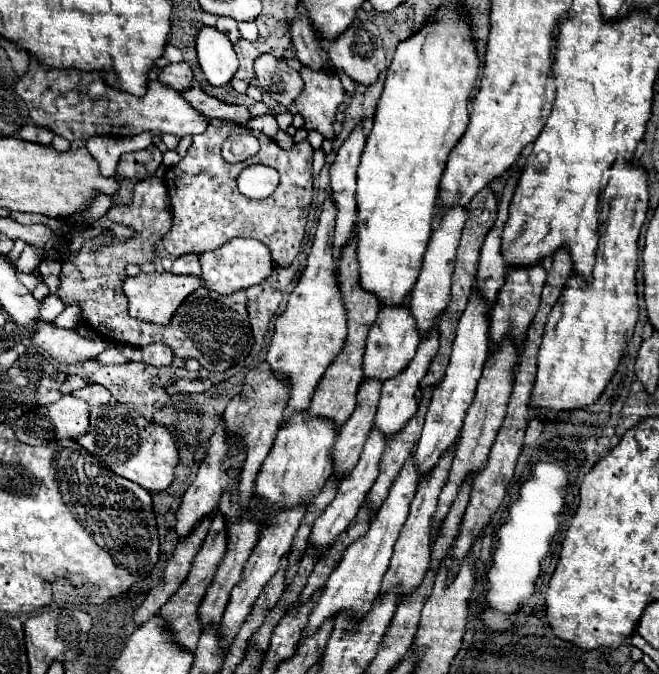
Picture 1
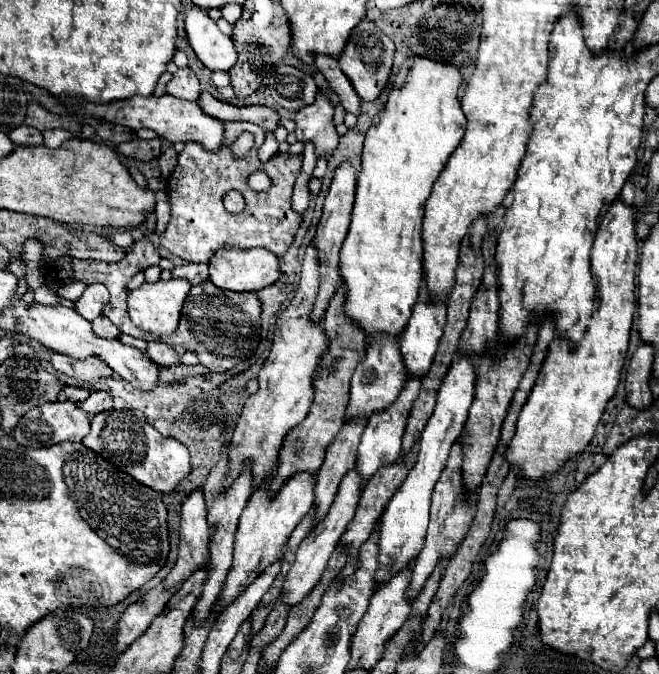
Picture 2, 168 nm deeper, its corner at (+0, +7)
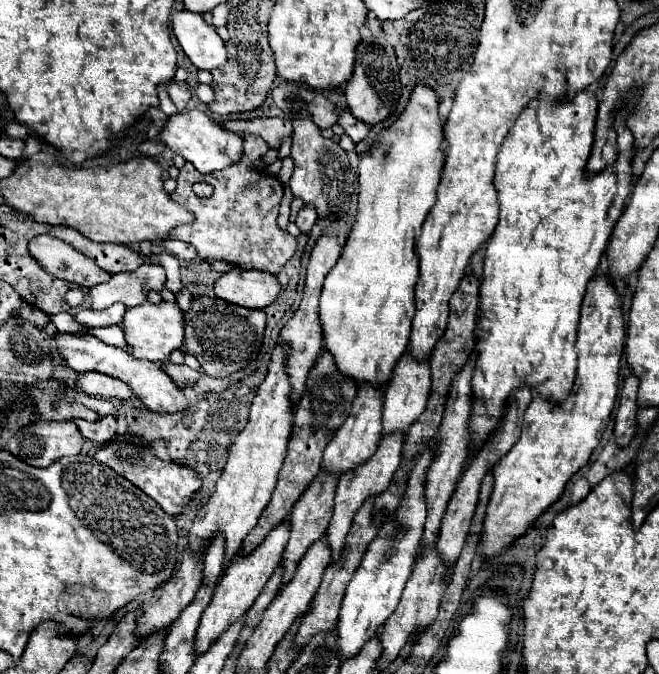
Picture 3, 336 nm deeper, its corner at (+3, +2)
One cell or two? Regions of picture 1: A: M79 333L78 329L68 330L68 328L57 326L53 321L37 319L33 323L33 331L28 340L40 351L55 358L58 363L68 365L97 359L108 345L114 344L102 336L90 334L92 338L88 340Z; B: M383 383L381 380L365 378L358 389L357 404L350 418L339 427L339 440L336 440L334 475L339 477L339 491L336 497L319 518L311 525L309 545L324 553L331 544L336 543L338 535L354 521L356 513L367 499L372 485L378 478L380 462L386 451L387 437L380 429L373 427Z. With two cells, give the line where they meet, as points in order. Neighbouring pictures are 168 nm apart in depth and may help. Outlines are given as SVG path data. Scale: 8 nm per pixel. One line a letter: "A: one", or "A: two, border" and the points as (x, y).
A: one
B: two, border (373, 427), (367, 435), (353, 468), (340, 479)

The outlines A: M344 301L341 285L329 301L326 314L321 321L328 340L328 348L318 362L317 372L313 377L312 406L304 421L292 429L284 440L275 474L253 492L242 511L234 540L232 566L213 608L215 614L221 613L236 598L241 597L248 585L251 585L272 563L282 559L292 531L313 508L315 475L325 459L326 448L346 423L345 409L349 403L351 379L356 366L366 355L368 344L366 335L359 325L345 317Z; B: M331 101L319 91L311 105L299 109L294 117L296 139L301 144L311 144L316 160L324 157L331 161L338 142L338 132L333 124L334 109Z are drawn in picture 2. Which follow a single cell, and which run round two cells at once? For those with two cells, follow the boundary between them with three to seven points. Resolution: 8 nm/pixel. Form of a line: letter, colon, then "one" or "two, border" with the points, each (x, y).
A: two, border (314, 476), (308, 472), (296, 473), (273, 496), (266, 490), (266, 486), (271, 478)
B: one

